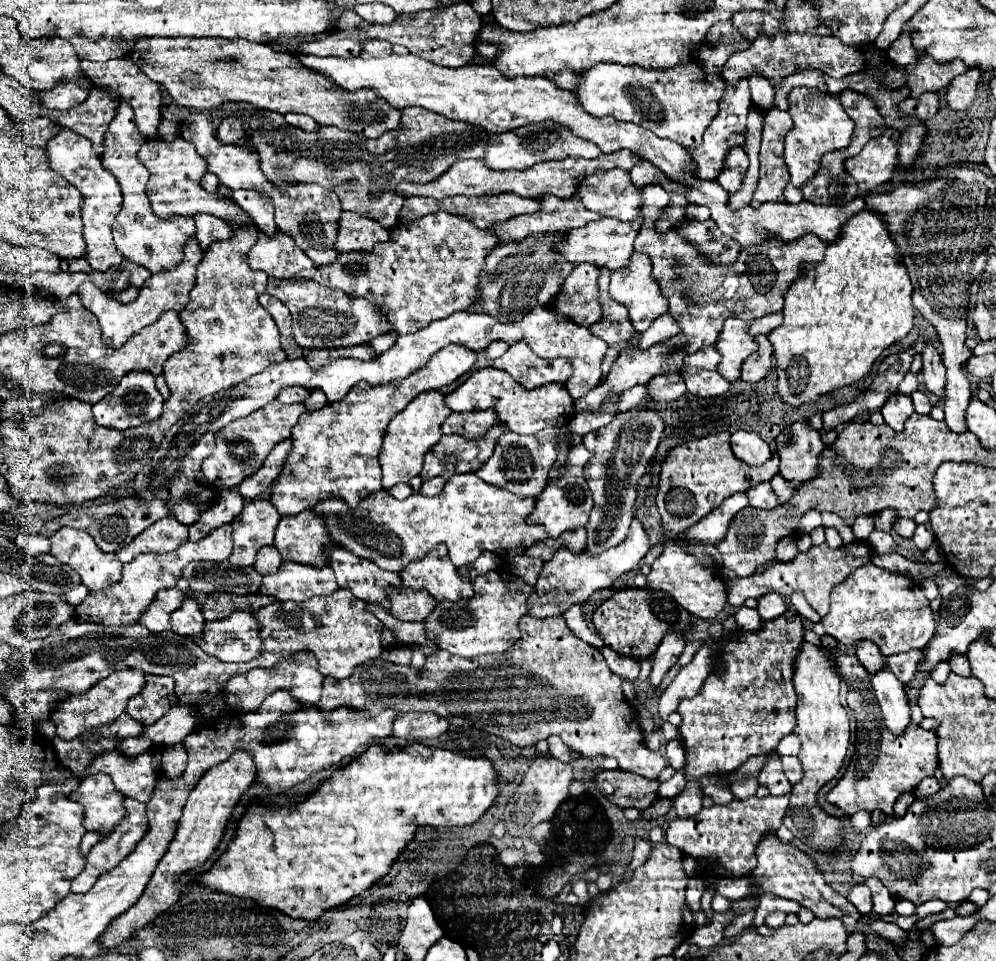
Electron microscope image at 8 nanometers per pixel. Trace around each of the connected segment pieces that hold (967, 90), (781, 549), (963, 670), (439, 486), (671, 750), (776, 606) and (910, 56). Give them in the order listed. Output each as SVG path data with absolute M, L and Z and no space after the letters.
M972 68L964 76L956 76L952 84L946 90L946 104L952 110L966 110L974 98L976 98L976 88L980 82L980 70Z
M780 540L778 550L776 550L776 560L778 562L792 562L798 554L796 540Z
M952 656L950 668L952 668L954 674L960 674L960 676L972 676L970 664L968 664L968 658L966 658L966 656Z
M443 477L436 478L436 480L424 481L422 488L420 488L420 494L426 497L438 495L442 492L446 482L447 481Z
M672 740L666 744L666 758L674 770L680 770L684 766L684 748L678 740Z
M768 594L758 600L756 610L760 616L764 616L764 620L774 620L776 616L782 616L788 610L788 606L780 594Z
M904 26L902 28L902 34L896 38L896 42L888 48L888 58L894 62L896 60L896 64L916 64L918 62L918 58L922 56L922 52L920 50L916 50L914 48L914 44L912 44L912 34L914 34L916 30L912 28L912 26Z

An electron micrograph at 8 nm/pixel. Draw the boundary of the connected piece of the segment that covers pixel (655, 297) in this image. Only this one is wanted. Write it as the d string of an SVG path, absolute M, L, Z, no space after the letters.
M636 252L632 256L628 268L612 272L610 294L612 294L614 300L618 300L620 304L624 304L628 308L632 324L634 324L636 330L646 330L658 316L668 312L668 298L662 294L660 284L656 280L656 276L652 274L652 260L642 252Z

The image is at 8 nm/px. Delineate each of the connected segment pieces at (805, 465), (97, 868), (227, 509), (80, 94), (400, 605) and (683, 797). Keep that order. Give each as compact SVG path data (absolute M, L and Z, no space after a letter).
M796 422L788 430L784 430L776 438L776 452L780 454L780 476L784 480L792 480L796 484L804 484L814 480L820 474L820 454L824 450L824 444L820 440L820 434L816 430L810 430L806 422Z
M126 800L128 814L120 822L120 826L114 828L112 836L106 840L100 840L86 856L86 868L72 880L72 892L84 894L102 872L112 870L124 856L132 852L136 842L146 834L148 830L148 818L146 818L146 806L136 800Z
M236 490L224 492L220 500L204 512L204 516L200 518L200 524L190 528L190 540L198 542L200 538L208 536L212 530L224 524L230 524L242 512L242 506L244 506L244 500Z
M64 82L64 84L58 84L54 90L38 92L38 94L44 96L44 104L48 104L48 108L68 110L76 104L82 104L88 98L88 88L78 86L74 82Z
M404 588L392 590L392 616L406 622L426 622L436 606L428 592L408 592Z
M688 780L682 794L674 798L678 816L694 816L702 808L702 788L698 780Z

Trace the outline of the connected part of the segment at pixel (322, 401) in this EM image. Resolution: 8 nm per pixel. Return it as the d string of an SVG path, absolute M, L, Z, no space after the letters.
M312 390L312 394L308 396L308 400L304 402L304 408L306 410L320 410L320 408L324 408L326 406L326 396L324 396L324 392L320 392L320 390Z

